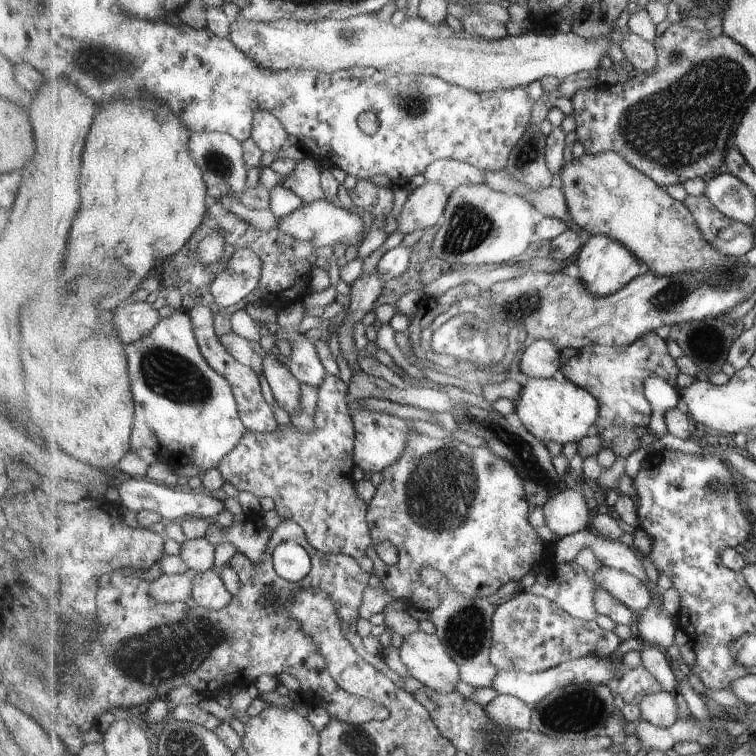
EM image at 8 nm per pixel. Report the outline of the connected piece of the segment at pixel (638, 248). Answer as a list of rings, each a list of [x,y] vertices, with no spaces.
[[[616,152],[583,154],[579,160],[568,159],[557,183],[565,192],[573,226],[592,236],[602,234],[625,244],[657,276],[687,272],[701,280],[709,280],[709,276],[717,280],[729,266],[733,270],[733,260],[737,258],[719,252],[707,242],[684,201],[671,198],[656,180],[639,172]]]

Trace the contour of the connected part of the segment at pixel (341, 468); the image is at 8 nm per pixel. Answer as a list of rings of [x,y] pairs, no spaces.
[[[325,376],[318,388],[315,430],[305,432],[295,424],[282,425],[279,430],[266,433],[249,430],[241,444],[221,460],[218,469],[237,490],[247,490],[259,498],[272,498],[276,512],[282,519],[302,526],[315,550],[349,555],[361,562],[375,542],[368,521],[369,505],[359,498],[353,481],[357,432],[349,412],[347,392],[349,388],[341,378]]]

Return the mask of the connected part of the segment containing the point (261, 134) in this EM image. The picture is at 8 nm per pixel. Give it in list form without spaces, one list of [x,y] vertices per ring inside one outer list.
[[[259,111],[251,122],[251,136],[263,152],[279,152],[286,148],[285,142],[289,132],[285,130],[281,120],[269,111]]]

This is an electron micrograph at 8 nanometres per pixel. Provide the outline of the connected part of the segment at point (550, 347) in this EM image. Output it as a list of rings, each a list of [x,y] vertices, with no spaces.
[[[538,340],[524,349],[520,368],[528,378],[550,379],[560,376],[561,366],[565,362],[567,360],[561,357],[558,346],[548,340]]]

